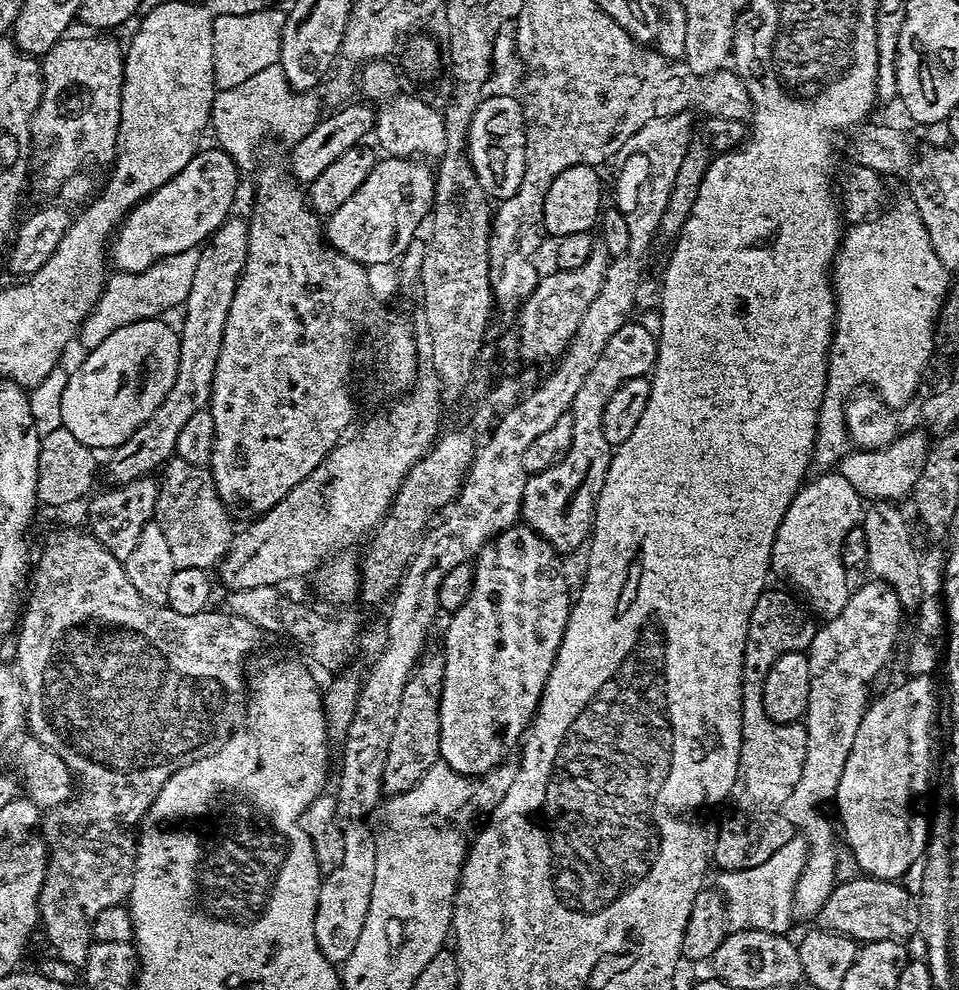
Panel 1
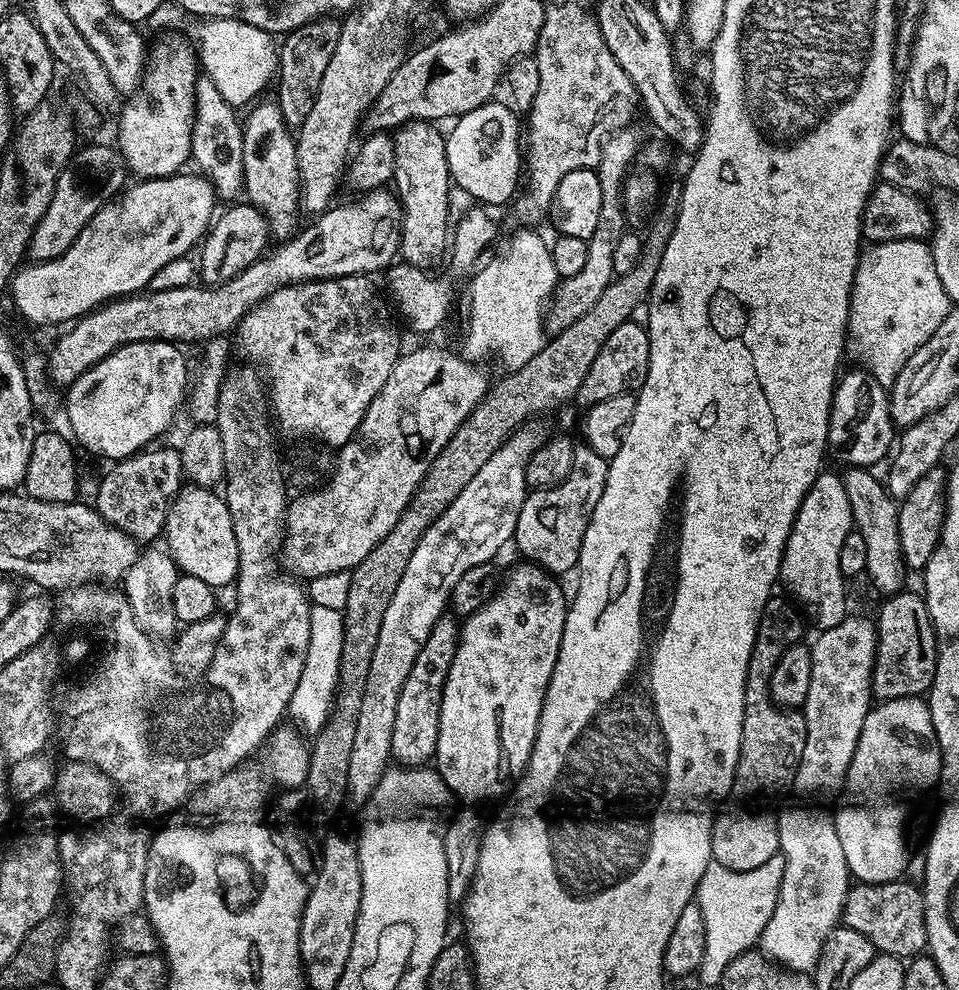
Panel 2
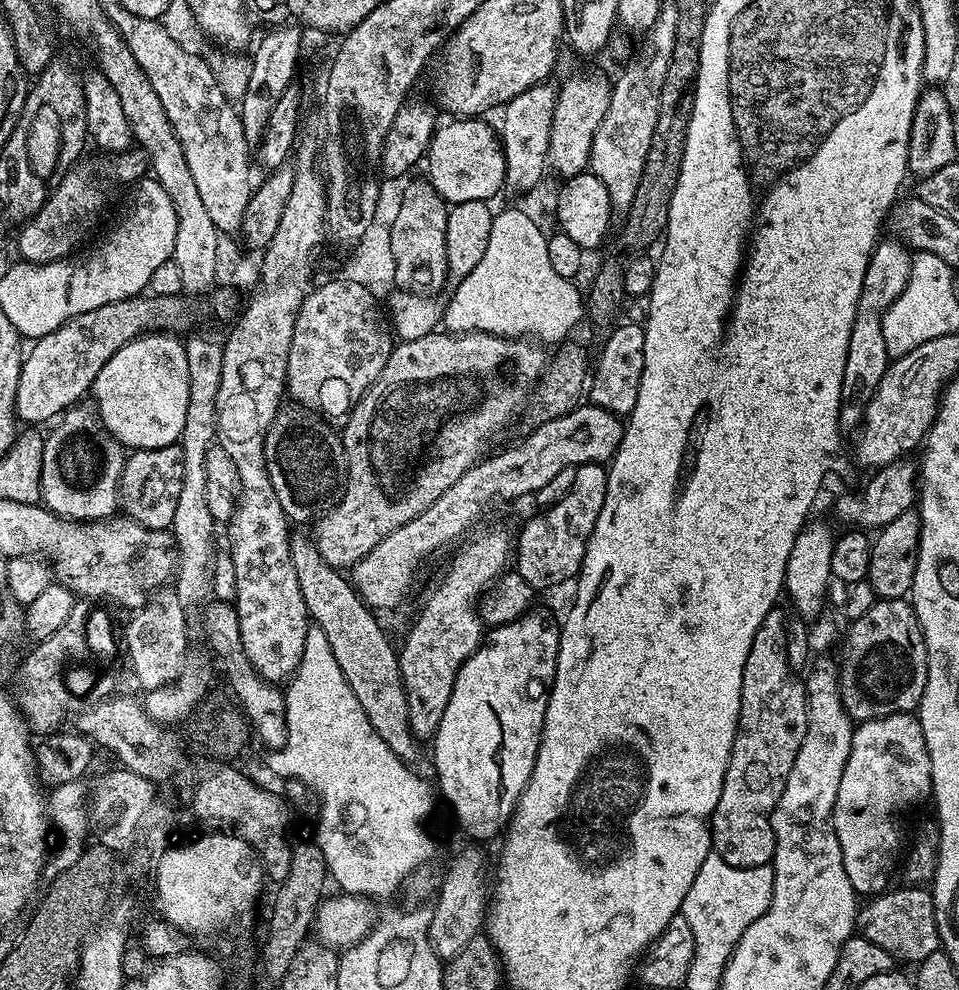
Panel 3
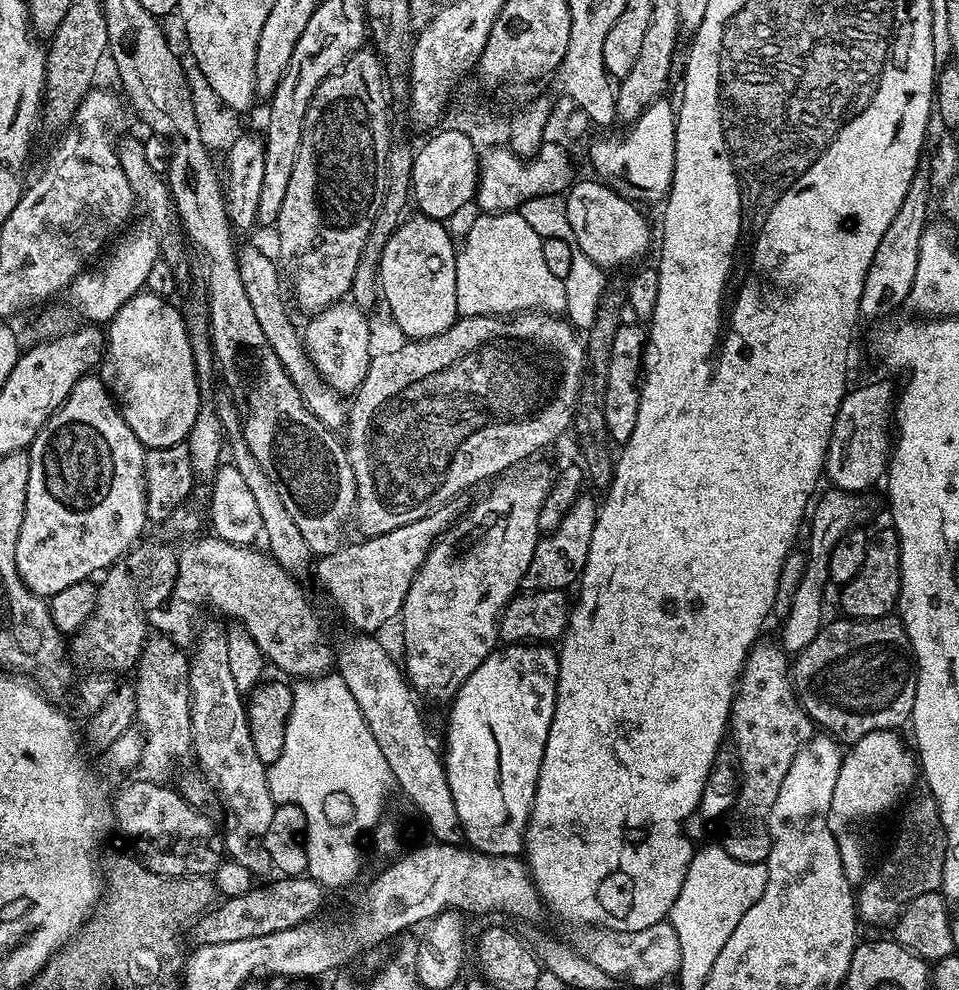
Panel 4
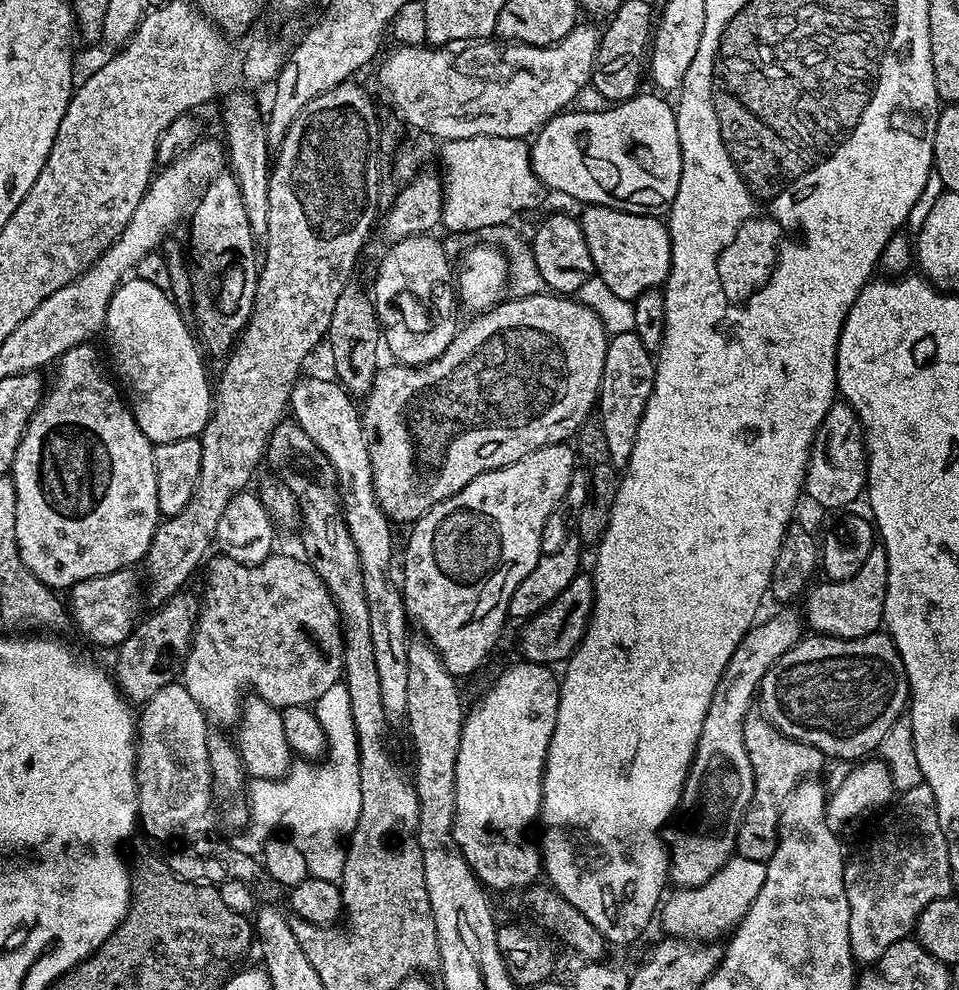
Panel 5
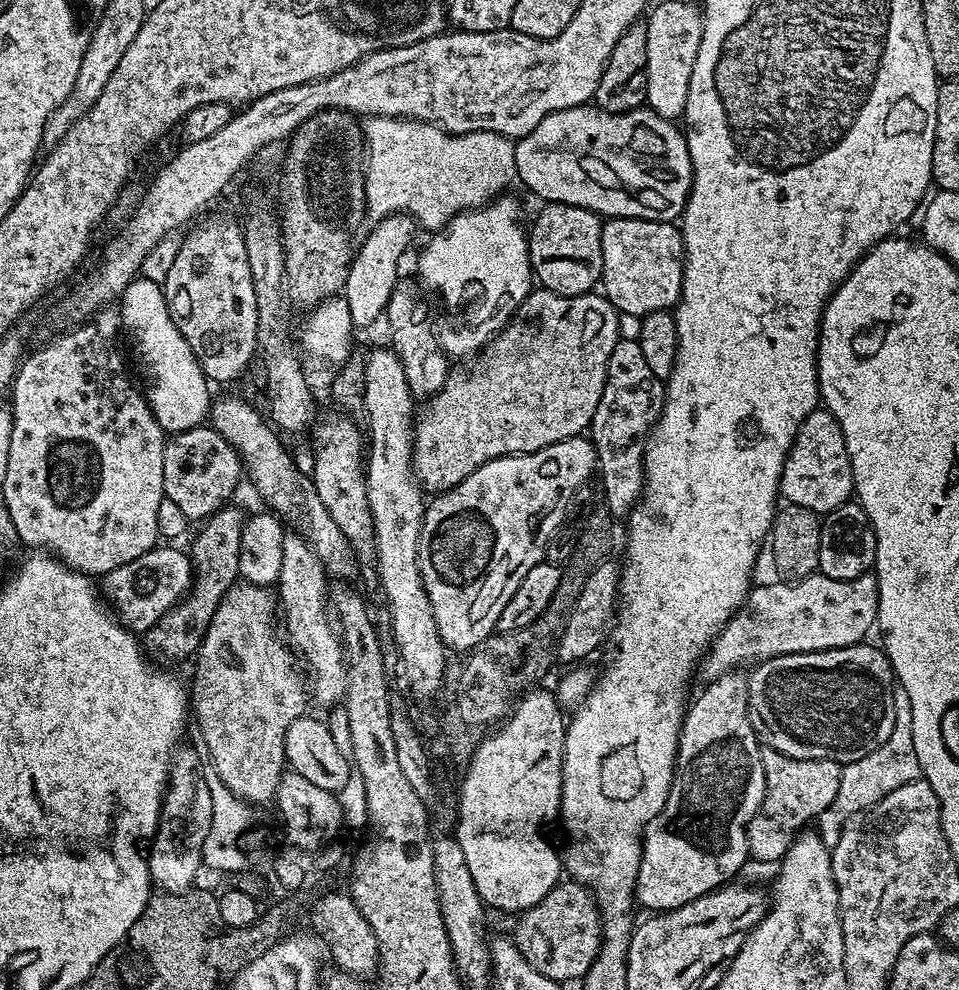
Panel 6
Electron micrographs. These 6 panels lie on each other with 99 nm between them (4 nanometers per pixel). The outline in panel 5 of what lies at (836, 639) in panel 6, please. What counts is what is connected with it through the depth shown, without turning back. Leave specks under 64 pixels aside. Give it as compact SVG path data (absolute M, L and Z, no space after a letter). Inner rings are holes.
M877 546L870 550L870 558L862 562L862 570L858 570L854 578L823 583L817 583L803 601L802 616L813 633L853 640L859 636L868 636L883 625L888 589L888 559L884 547Z

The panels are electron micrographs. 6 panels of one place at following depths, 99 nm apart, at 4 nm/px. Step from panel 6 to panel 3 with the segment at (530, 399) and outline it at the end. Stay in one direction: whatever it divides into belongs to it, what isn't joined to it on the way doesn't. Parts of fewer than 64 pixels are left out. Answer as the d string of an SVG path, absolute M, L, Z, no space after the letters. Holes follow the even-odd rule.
M435 330L428 336L415 338L413 341L403 341L397 343L392 349L390 358L386 366L382 366L382 374L364 391L364 397L357 402L355 408L348 413L346 423L348 425L342 428L342 436L346 441L346 451L348 454L348 479L344 482L344 491L340 493L338 499L315 521L316 536L314 543L318 554L329 564L330 567L339 570L351 569L353 564L359 562L382 538L394 534L398 526L406 526L410 518L418 518L422 510L426 510L435 500L442 498L466 470L473 468L477 462L489 455L488 447L492 444L492 439L511 422L516 411L520 408L520 403L524 399L529 399L534 385L540 378L541 372L545 369L546 354L539 343L533 342L528 338L509 338L506 336L496 336L494 333L486 332L462 332L459 334L449 334L444 330Z

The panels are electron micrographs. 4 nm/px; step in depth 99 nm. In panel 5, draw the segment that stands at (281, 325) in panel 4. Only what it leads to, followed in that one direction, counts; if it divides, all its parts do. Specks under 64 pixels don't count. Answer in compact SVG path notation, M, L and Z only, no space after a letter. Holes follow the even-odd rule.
M305 378L297 379L296 383L292 386L292 398L290 401L290 412L293 416L295 423L302 426L302 430L306 430L306 434L310 434L310 438L314 438L316 445L322 450L322 454L326 454L326 458L330 462L330 466L334 466L334 474L336 475L336 483L340 486L340 503L344 513L344 521L350 530L350 538L354 538L354 546L358 546L358 558L360 559L360 569L362 570L362 582L366 590L366 602L370 606L370 636L374 642L374 662L377 664L378 669L378 683L382 685L382 706L386 710L389 721L396 722L396 720L403 721L405 719L408 707L406 706L406 690L408 688L409 675L410 675L410 654L408 653L408 642L410 633L408 633L408 624L410 628L410 617L408 609L404 607L404 601L401 593L392 589L392 584L388 581L388 571L392 568L392 528L389 518L385 515L384 511L380 509L380 504L376 501L376 487L372 481L372 463L370 462L370 450L368 445L370 443L369 437L364 431L364 422L362 419L361 409L358 407L357 401L349 395L347 389L343 387L335 379L329 380L304 380Z

